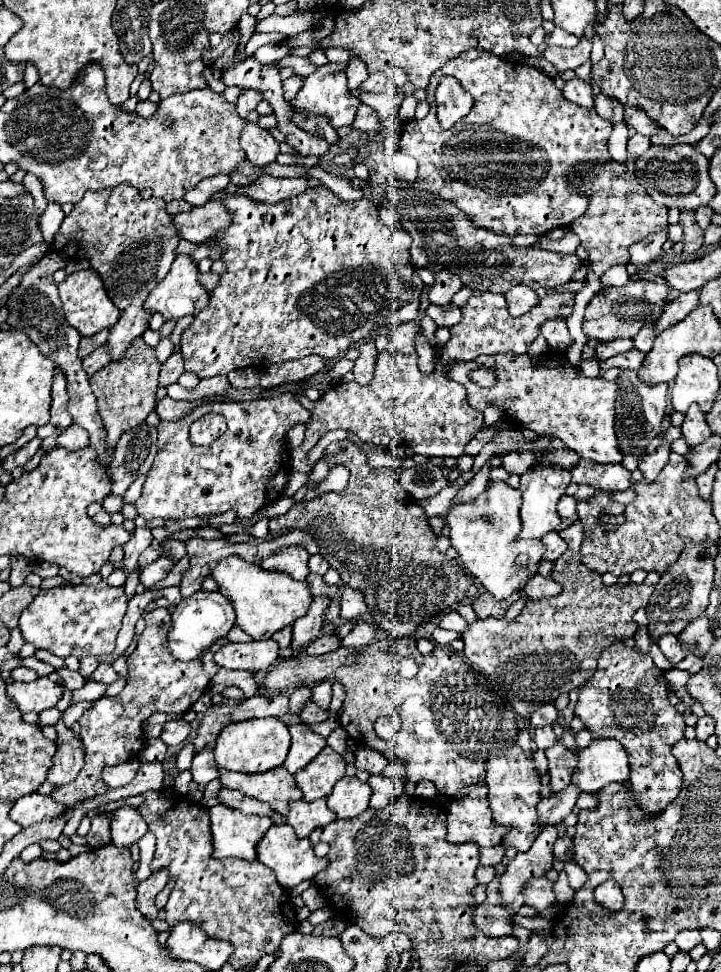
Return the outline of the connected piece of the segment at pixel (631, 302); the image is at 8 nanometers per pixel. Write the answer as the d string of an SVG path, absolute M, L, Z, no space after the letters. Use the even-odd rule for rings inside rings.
M630 281L630 297L626 295L624 287L606 287L598 295L592 297L592 301L586 307L584 315L584 333L588 337L596 337L600 343L608 343L620 337L634 337L644 325L658 321L658 315L662 315L664 305L668 303L670 287L654 281Z

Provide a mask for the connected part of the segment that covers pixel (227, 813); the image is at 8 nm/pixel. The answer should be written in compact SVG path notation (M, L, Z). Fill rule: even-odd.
M226 805L210 807L214 857L238 857L246 861L256 859L256 845L262 835L272 827L270 817L244 815Z

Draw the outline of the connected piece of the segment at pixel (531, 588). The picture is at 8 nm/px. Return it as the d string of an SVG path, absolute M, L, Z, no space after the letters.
M534 575L526 585L524 585L524 593L530 599L542 599L542 597L554 597L562 591L562 587L552 579L552 577L542 577L542 575Z

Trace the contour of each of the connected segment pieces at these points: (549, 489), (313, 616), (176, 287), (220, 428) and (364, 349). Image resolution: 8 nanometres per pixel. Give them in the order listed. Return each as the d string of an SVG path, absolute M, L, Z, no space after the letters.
M538 459L538 463L520 477L520 491L522 491L522 533L520 539L540 539L542 535L554 531L560 525L560 517L556 511L558 499L564 495L566 487L570 485L570 471L552 465L548 459Z
M316 597L312 601L308 613L292 625L292 645L290 647L294 651L304 649L310 641L314 641L320 635L320 629L324 623L324 611L326 611L328 603L330 603L328 597Z
M178 255L168 275L150 291L146 309L160 313L164 321L196 315L208 307L208 291L198 283L198 265L190 255Z
M208 413L202 419L194 421L190 427L190 441L194 445L210 445L227 430L226 420L222 415Z
M372 341L360 345L360 357L356 359L356 365L354 365L354 379L358 383L370 383L372 381L376 357L378 357L378 351L376 351Z

